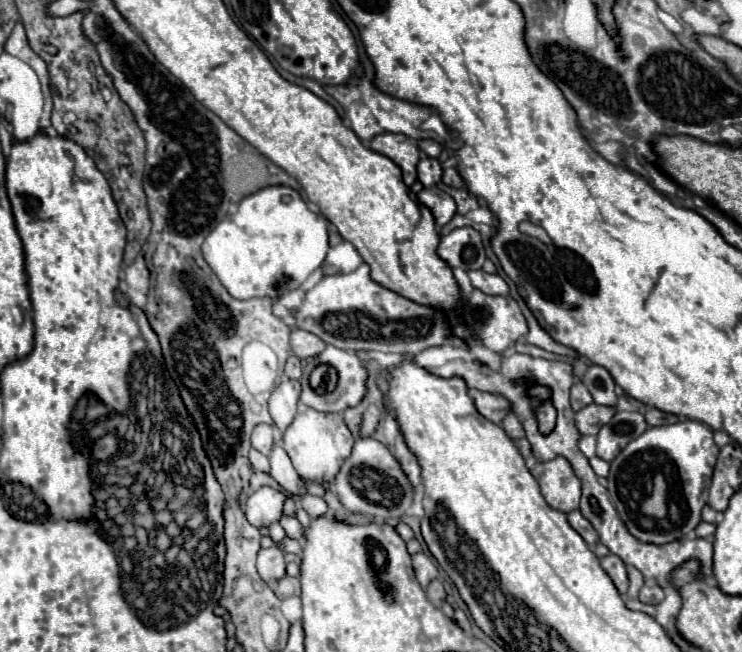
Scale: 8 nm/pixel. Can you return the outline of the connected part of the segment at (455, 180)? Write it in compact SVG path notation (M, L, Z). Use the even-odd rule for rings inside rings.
M445 168L443 170L443 182L447 186L453 186L453 188L463 188L465 186L465 182L463 182L461 174L457 172L457 168Z

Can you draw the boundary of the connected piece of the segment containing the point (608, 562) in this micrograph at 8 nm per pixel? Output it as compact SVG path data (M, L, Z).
M609 554L609 556L601 558L601 566L611 576L611 580L617 586L619 594L625 594L627 586L629 586L629 580L627 580L627 570L625 570L623 560L619 556L615 556L615 554Z

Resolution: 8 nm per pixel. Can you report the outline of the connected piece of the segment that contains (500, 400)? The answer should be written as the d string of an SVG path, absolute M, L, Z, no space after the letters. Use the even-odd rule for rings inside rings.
M471 388L469 396L473 398L477 410L495 424L501 424L501 420L511 412L511 402L501 394L491 394L491 392L481 392Z

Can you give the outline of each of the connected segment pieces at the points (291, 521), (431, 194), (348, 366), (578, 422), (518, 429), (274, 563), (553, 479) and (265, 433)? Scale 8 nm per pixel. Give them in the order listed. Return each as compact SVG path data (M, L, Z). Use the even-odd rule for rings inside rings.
M281 516L279 524L281 524L283 530L287 532L287 536L297 538L297 540L303 540L303 528L301 528L299 520L295 520L295 516Z
M437 186L423 188L417 194L417 198L419 198L421 204L425 204L431 210L437 226L445 226L453 218L453 214L455 214L455 200L447 192L439 190Z
M327 346L319 356L315 356L305 368L303 368L303 376L301 376L301 394L299 394L299 400L309 406L309 408L315 408L315 410L321 410L321 412L343 412L351 406L357 406L361 402L361 398L365 396L365 378L367 378L367 370L365 366L361 364L361 360L353 354L353 352L347 352L347 350L339 350L335 346ZM317 364L329 364L337 370L339 374L339 382L337 382L337 388L325 396L319 396L313 392L313 388L309 386L309 372L317 366Z
M589 404L575 414L575 426L581 434L595 436L599 432L599 428L613 418L613 414L615 414L615 410L603 410L603 406Z
M511 412L505 420L503 420L503 430L507 432L507 436L511 438L511 440L521 440L521 438L525 438L525 430L523 430L523 426L519 424L519 420L517 420L517 416Z
M277 546L261 548L257 554L257 572L259 576L269 584L275 586L285 576L285 558L283 550Z
M557 456L549 462L537 464L531 474L541 486L541 494L547 504L559 512L571 512L579 508L581 498L581 482L575 476L569 460Z
M267 424L255 426L253 436L251 436L251 444L255 450L259 450L261 454L267 456L273 448L273 426L267 426Z

